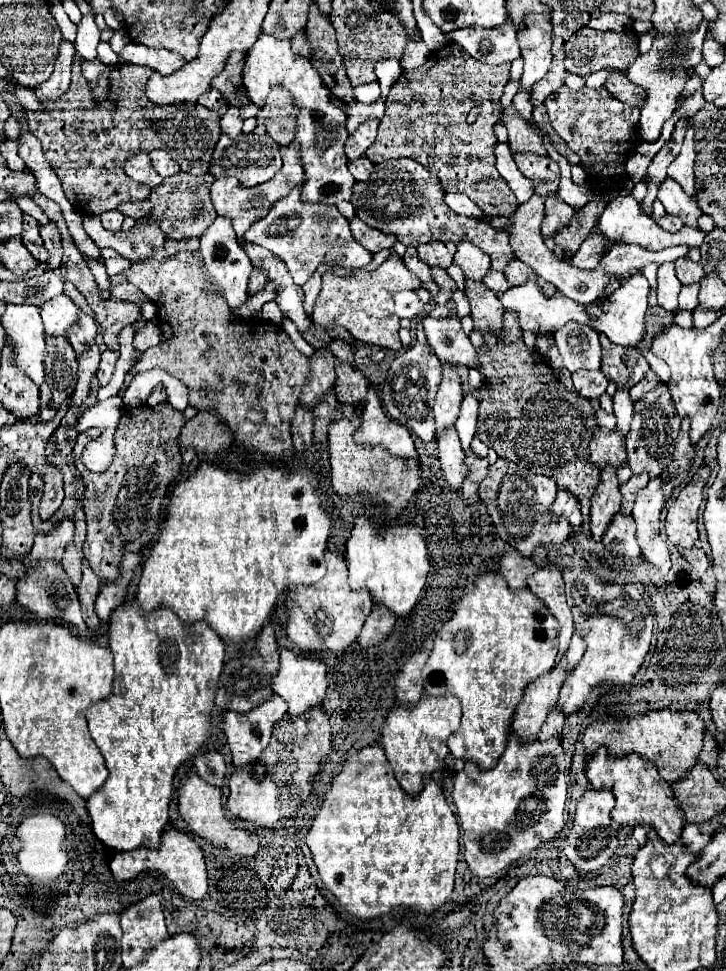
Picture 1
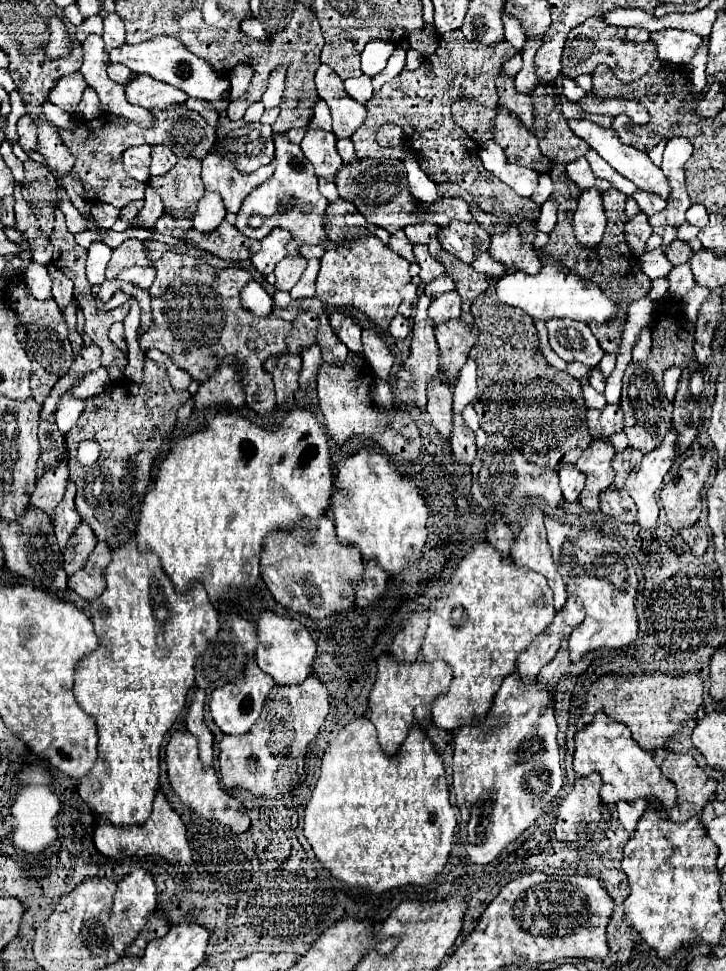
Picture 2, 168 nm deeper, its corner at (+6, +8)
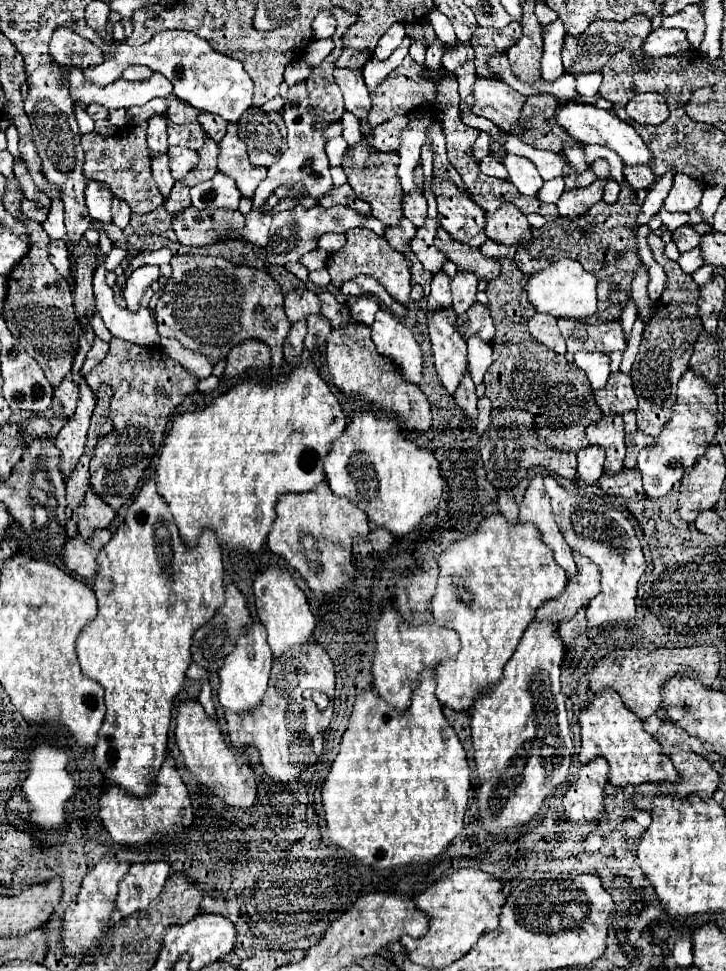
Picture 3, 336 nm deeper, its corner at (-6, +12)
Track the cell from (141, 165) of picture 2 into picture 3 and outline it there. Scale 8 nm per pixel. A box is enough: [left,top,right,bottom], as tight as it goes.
[147,115,167,157]

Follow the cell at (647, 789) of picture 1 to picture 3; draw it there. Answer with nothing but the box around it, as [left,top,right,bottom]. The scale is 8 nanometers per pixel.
[579,689,677,787]

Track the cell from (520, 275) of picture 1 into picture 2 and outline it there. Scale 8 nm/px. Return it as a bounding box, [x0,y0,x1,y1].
[489,227,543,275]

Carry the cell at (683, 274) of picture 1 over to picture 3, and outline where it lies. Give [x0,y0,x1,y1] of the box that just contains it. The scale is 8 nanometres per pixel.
[673,225,701,253]

